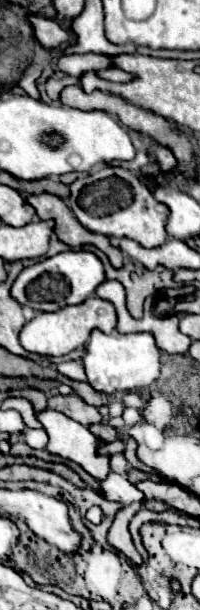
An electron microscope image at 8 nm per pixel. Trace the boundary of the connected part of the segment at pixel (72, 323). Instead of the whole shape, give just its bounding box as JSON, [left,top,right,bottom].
[19,294,117,356]

